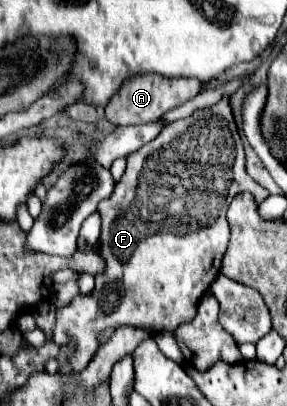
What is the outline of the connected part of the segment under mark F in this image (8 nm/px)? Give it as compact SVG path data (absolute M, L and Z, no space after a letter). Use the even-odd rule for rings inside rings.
M228 96L220 98L212 108L196 110L190 118L164 126L150 144L128 156L128 166L116 184L114 196L98 204L102 214L100 248L106 258L106 272L96 276L96 288L90 296L80 294L68 306L56 310L54 342L72 350L68 362L74 372L82 372L88 366L100 348L98 336L106 328L134 326L152 334L162 334L174 332L180 324L194 320L200 298L220 274L220 262L230 240L226 210L238 192L254 194L258 204L268 196L268 190L246 172L244 146Z

